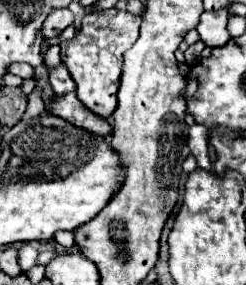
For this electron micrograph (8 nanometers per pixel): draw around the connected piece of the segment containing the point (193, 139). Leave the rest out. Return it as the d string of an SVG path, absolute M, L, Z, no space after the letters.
M193 125L189 131L189 149L197 159L197 165L205 171L213 171L211 159L207 155L207 145L209 145L209 129L203 125Z

